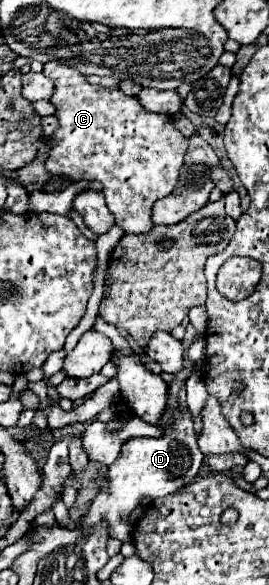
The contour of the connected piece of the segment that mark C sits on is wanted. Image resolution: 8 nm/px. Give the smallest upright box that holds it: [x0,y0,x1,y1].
[43,61,189,233]

